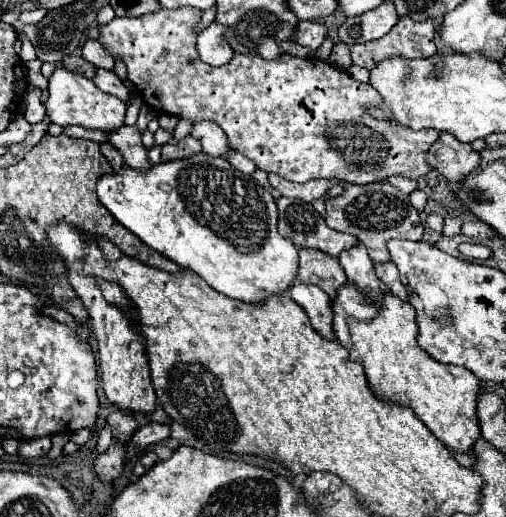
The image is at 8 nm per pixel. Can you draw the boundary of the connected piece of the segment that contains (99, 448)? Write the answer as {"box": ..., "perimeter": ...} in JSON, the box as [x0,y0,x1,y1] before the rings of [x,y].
{"box":[96,425,112,454],"perimeter":[[[106,425],[99,434],[97,440],[96,451],[101,454],[105,452],[112,442],[112,434],[109,425]]]}

